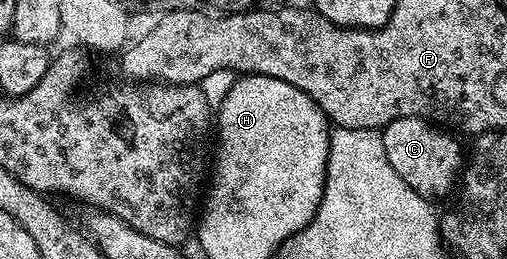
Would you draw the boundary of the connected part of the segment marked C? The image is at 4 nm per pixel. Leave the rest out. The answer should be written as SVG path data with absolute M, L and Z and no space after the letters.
M417 117L394 119L389 126L382 128L381 134L389 165L401 173L403 180L413 190L432 201L439 201L442 195L452 194L457 176L465 163L464 152L463 155L459 152L459 143L455 140L458 138L454 134Z

